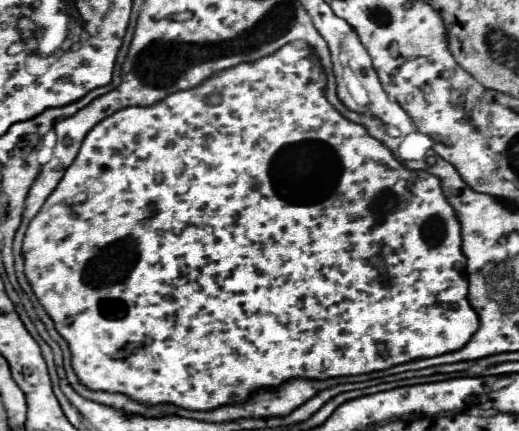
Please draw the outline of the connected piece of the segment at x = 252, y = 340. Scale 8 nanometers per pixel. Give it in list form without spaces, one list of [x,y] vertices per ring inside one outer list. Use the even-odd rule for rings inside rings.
[[[287,45],[287,47],[281,47],[277,53],[273,53],[269,57],[263,57],[263,59],[259,59],[255,63],[243,63],[243,65],[237,65],[233,69],[221,71],[219,75],[207,79],[199,87],[193,87],[189,91],[177,91],[177,93],[165,97],[163,101],[159,101],[159,103],[155,103],[151,107],[127,107],[127,109],[121,109],[121,111],[109,115],[107,119],[103,119],[101,123],[97,123],[87,133],[83,145],[79,149],[79,159],[75,159],[65,169],[63,179],[59,181],[55,191],[47,197],[47,201],[43,203],[37,217],[29,223],[29,229],[27,229],[25,239],[23,239],[25,275],[27,275],[29,283],[31,283],[37,299],[41,301],[45,311],[55,321],[55,329],[61,333],[63,339],[67,339],[67,343],[71,347],[71,355],[73,355],[75,373],[79,375],[79,381],[85,387],[97,389],[97,391],[123,391],[125,395],[131,395],[131,399],[141,401],[141,403],[151,403],[151,405],[155,405],[155,403],[173,403],[173,405],[179,405],[179,407],[185,407],[185,409],[207,411],[207,409],[215,409],[215,407],[221,407],[221,405],[227,405],[227,403],[243,403],[259,387],[277,387],[279,383],[283,383],[287,379],[297,379],[297,377],[303,377],[303,379],[329,379],[329,377],[361,375],[371,373],[371,371],[381,371],[381,369],[389,369],[393,365],[407,363],[407,361],[413,361],[413,359],[435,357],[435,355],[441,355],[441,353],[457,351],[471,339],[471,335],[479,327],[479,317],[477,317],[477,313],[471,309],[471,305],[467,301],[467,273],[465,273],[465,255],[461,251],[459,221],[457,221],[457,217],[453,213],[453,207],[443,197],[439,179],[433,177],[427,171],[409,171],[407,167],[403,167],[383,143],[379,143],[377,139],[373,139],[365,131],[363,125],[355,125],[355,123],[343,119],[329,105],[323,91],[325,91],[325,73],[321,69],[319,59],[313,55],[313,51],[311,49],[295,49],[293,45]],[[51,203],[65,203],[65,211],[63,213],[51,213],[51,209],[49,209]]]

